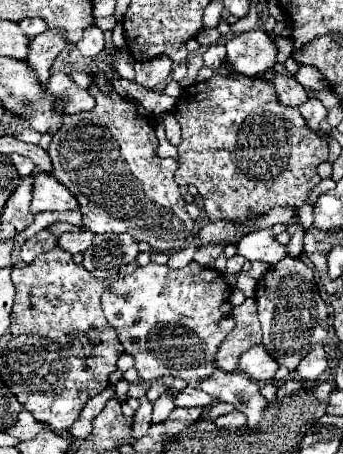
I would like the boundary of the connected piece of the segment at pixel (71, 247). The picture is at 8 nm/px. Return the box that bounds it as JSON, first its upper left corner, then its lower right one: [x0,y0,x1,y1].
[59,231,93,253]

